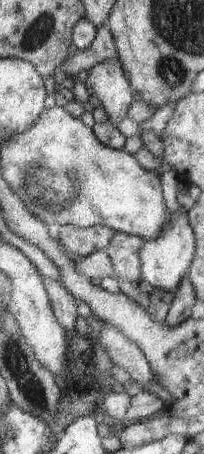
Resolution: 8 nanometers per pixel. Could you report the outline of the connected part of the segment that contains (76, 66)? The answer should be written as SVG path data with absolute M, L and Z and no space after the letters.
M101 25L96 29L96 35L93 42L82 51L77 51L71 58L67 59L66 65L68 76L78 74L81 70L89 70L96 64L108 59L108 56L118 58L118 50L111 34L111 31Z

